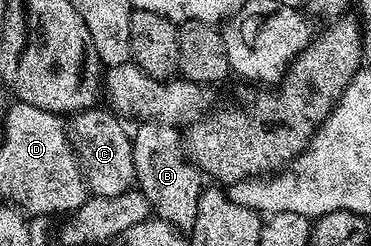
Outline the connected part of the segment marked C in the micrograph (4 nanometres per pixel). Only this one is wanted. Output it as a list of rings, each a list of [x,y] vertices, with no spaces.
[[[89,109],[71,116],[70,142],[89,192],[102,197],[118,197],[133,190],[136,181],[132,141],[129,132],[124,132],[125,124],[111,110],[100,110]]]

